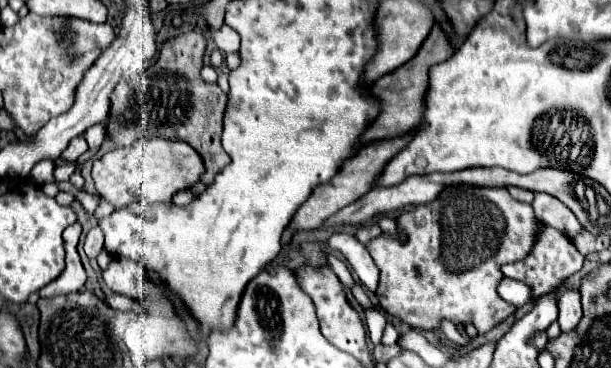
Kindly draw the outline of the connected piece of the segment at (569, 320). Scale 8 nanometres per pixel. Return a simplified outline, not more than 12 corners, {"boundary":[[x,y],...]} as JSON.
{"boundary":[[563,290],[559,296],[561,332],[581,322],[579,292]]}

